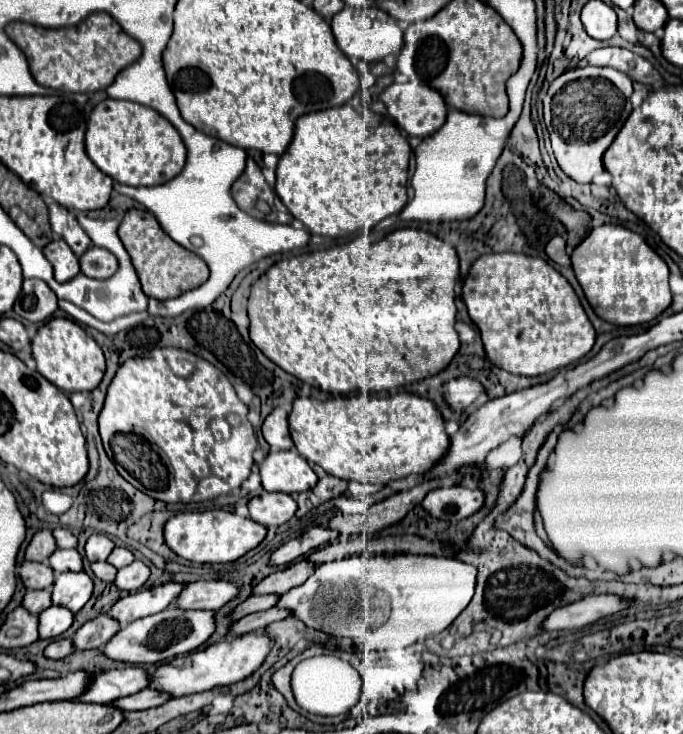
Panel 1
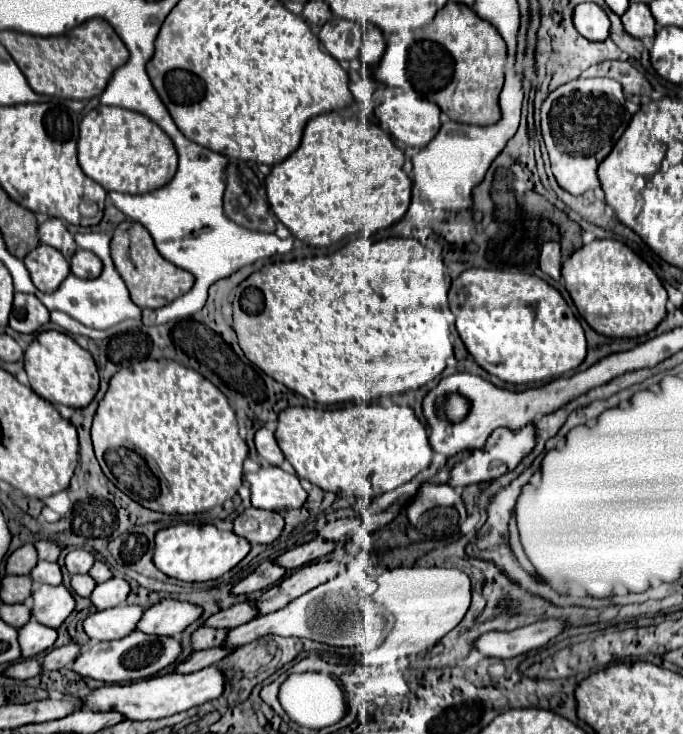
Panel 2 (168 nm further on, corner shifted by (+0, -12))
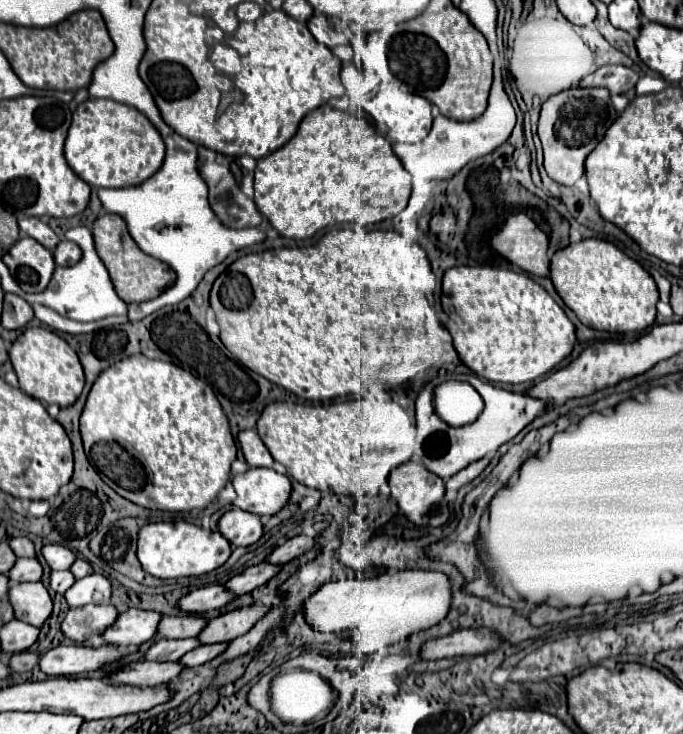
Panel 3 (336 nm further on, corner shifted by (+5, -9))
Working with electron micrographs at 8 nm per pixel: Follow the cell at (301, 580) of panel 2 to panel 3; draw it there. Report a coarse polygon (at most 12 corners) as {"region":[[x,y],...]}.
{"region":[[262,603],[224,613],[206,623],[200,645],[232,641],[260,617]]}

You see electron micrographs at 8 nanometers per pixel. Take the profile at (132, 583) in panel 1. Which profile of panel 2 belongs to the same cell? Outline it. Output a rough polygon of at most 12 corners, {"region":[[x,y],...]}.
{"region":[[115,576],[91,594],[97,610],[125,604],[129,582]]}

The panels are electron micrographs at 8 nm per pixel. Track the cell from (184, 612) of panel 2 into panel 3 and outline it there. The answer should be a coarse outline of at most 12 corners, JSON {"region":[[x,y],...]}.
{"region":[[128,609],[104,629],[104,645],[142,645],[156,635],[156,611]]}

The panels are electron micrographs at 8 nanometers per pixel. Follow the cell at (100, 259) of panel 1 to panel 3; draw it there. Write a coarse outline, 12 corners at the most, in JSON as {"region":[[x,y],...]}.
{"region":[[62,239],[54,249],[56,265],[76,265],[80,247]]}

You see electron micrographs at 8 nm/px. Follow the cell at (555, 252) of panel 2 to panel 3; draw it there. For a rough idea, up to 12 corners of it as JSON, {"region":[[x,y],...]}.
{"region":[[526,213],[492,235],[498,255],[548,275],[548,237]]}

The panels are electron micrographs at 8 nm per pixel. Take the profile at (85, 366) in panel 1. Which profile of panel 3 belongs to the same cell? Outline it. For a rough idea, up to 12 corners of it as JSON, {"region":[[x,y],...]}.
{"region":[[46,327],[8,355],[20,389],[68,407],[84,389],[78,355]]}

